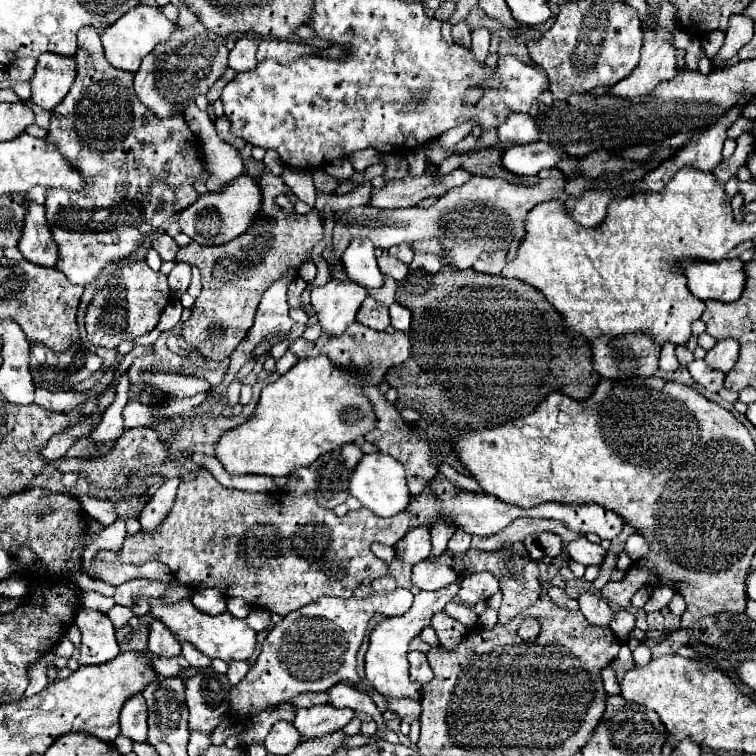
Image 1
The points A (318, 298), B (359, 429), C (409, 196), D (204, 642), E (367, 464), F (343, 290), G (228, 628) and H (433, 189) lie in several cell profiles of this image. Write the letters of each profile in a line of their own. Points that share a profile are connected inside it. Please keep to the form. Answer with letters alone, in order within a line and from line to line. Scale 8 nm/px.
A F
B
C H
D G
E

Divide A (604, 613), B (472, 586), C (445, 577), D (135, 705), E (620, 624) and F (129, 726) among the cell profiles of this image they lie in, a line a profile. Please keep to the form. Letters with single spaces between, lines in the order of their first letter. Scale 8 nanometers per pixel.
A
B
C
D F
E

